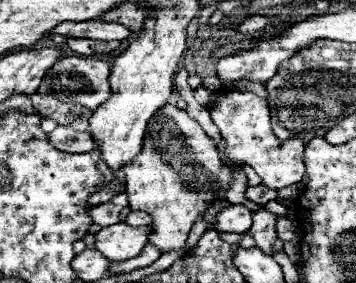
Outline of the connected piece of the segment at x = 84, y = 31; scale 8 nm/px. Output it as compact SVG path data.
M88 20L80 24L64 22L56 26L52 32L62 34L62 36L76 36L76 38L92 38L92 40L124 40L132 32L116 22L106 22L106 20Z

